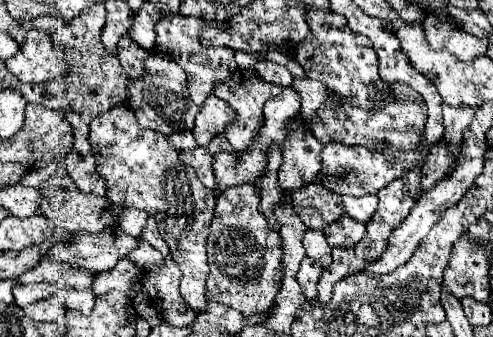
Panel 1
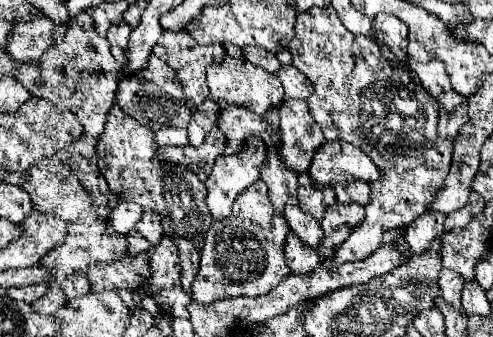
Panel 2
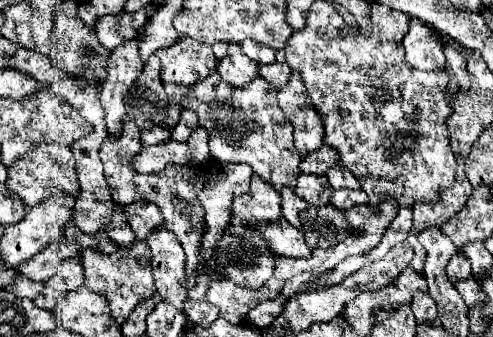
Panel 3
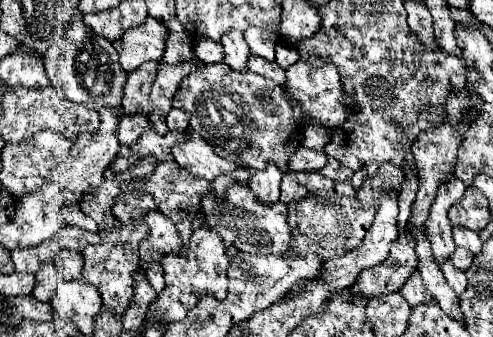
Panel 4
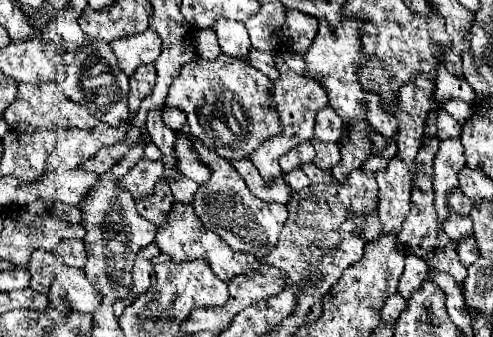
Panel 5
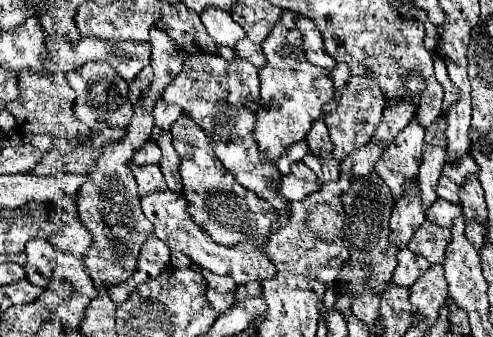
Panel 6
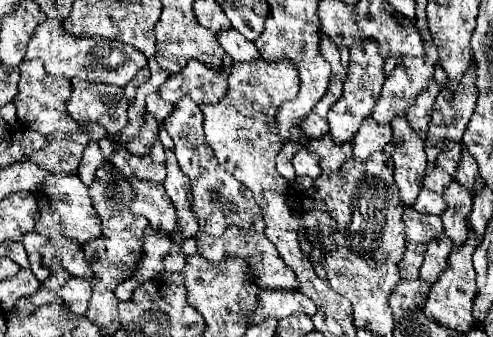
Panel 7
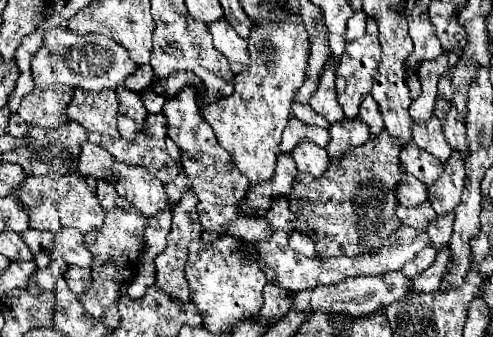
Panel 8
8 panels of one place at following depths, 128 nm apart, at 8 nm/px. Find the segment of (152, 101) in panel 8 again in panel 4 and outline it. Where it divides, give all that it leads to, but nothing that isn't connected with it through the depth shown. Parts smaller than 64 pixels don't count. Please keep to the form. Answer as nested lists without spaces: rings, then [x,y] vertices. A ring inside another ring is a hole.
[[[172,108],[166,116],[166,124],[170,130],[176,130],[176,132],[184,132],[188,130],[188,112],[182,112],[182,110],[176,110]]]

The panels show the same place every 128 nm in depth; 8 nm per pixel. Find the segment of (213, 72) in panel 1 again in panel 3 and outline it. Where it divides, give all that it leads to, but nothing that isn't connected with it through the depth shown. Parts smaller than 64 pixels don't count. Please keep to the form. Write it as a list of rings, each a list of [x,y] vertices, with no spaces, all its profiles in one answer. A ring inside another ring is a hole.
[[[180,38],[172,48],[164,48],[160,52],[156,52],[156,56],[162,62],[160,80],[162,80],[162,86],[168,94],[168,106],[170,106],[168,116],[164,120],[164,126],[172,128],[176,124],[176,116],[178,116],[178,110],[180,110],[180,96],[184,96],[184,92],[188,92],[192,82],[204,80],[204,76],[216,72],[216,58],[214,58],[210,46],[200,44],[198,40],[192,40],[192,38]]]

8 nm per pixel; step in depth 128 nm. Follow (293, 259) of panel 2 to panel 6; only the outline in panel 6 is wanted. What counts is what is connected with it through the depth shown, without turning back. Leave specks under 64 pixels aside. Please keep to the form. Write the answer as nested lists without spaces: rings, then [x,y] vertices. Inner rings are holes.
[[[182,112],[176,124],[170,128],[172,144],[180,156],[180,176],[184,184],[184,198],[188,200],[188,212],[192,220],[204,228],[218,244],[240,244],[240,240],[252,240],[252,244],[264,244],[270,236],[268,228],[276,218],[266,200],[260,200],[252,190],[236,184],[216,154],[208,144],[208,134],[186,114]]]

